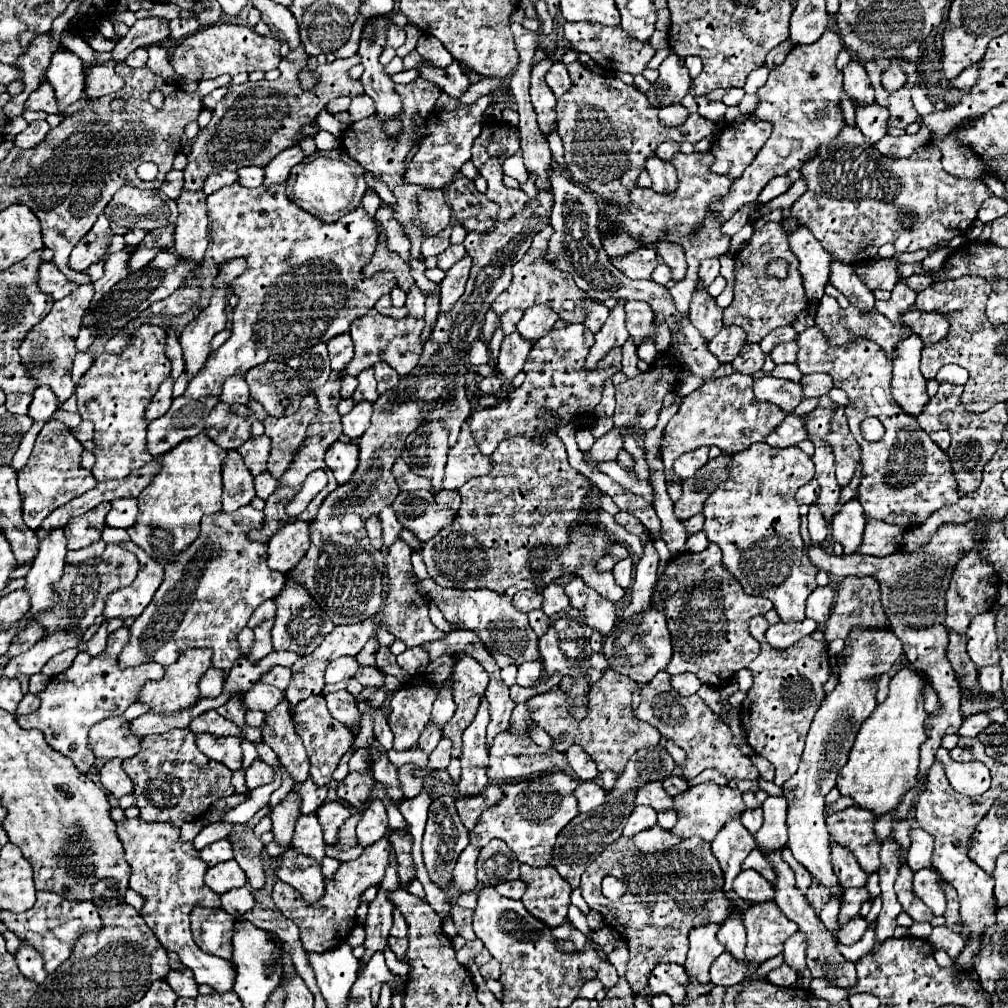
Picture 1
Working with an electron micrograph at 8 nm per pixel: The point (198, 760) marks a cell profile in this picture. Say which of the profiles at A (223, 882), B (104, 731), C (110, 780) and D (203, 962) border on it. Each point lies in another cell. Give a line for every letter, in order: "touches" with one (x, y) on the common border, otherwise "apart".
A: apart
B: touches (137, 752)
C: touches (127, 776)
D: touches (159, 822)

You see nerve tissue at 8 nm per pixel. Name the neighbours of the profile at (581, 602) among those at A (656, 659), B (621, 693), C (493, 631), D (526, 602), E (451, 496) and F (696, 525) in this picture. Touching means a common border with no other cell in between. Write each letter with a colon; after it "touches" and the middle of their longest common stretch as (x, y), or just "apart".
A: touches (612, 629)
B: apart
C: apart
D: apart
E: apart
F: apart

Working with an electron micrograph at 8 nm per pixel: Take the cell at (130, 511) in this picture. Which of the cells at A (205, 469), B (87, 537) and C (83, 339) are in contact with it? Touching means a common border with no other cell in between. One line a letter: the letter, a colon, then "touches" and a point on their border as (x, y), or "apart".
A: touches (136, 515)
B: touches (105, 515)
C: apart

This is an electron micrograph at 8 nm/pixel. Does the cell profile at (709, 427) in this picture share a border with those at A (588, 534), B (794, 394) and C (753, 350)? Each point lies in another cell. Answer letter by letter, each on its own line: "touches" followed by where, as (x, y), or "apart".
A: apart
B: touches (766, 401)
C: touches (743, 373)

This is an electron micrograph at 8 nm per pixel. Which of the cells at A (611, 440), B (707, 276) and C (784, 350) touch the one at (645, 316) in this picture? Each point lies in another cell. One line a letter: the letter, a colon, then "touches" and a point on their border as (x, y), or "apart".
A: apart
B: apart
C: apart

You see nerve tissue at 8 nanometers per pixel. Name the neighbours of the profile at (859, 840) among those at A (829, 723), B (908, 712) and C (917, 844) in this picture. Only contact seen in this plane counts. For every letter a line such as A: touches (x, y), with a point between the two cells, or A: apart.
A: touches (827, 827)
B: touches (868, 810)
C: apart

